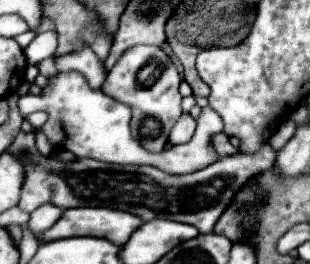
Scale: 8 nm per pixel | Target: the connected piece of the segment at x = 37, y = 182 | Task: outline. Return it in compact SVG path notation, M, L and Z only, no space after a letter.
M35 144L33 154L19 154L19 160L27 164L27 176L21 188L19 208L33 212L43 204L55 204L63 210L79 206L107 206L131 212L143 222L155 218L167 218L183 224L193 224L199 232L213 232L213 226L223 214L223 208L231 204L235 192L243 188L251 176L267 172L275 162L275 152L269 144L257 154L235 154L219 158L215 164L185 176L173 176L153 166L117 166L91 158L75 158L71 162L55 160L53 156L43 156Z

